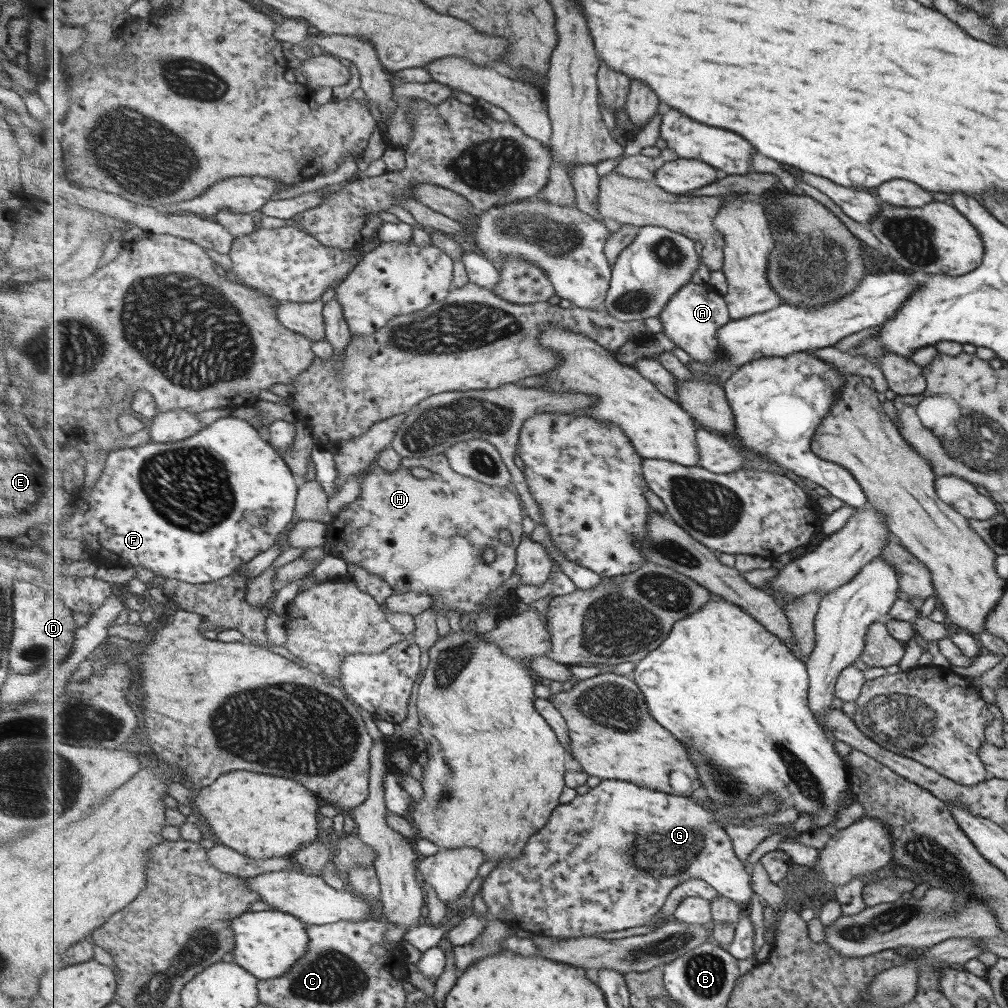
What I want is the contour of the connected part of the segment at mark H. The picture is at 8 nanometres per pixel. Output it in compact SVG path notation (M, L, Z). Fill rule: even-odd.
M445 453L427 458L404 458L403 466L399 468L399 470L395 470L395 472L387 472L387 468L379 468L379 465L375 464L373 468L364 473L358 481L361 490L359 497L350 505L345 506L342 511L335 516L333 522L327 525L326 544L329 546L329 554L357 564L366 569L370 574L376 574L390 585L395 594L420 592L421 594L431 595L431 597L435 599L433 600L432 606L432 609L435 611L435 616L436 612L446 615L449 610L456 611L459 615L467 614L468 612L478 612L481 615L481 619L473 618L472 622L480 621L482 626L485 626L486 623L493 626L498 623L498 620L513 616L509 614L515 611L515 605L519 603L519 596L515 594L514 590L510 592L510 596L505 594L505 604L501 604L501 607L497 605L493 606L493 604L489 604L489 607L486 607L483 602L485 602L485 600L489 601L491 594L495 594L495 592L503 586L503 582L507 582L507 580L513 576L518 566L518 546L521 544L524 534L523 508L521 508L521 500L517 498L517 494L513 494L511 490L507 490L505 487L493 487L489 484L474 480L473 478L458 474L451 468L451 464L449 464L449 460L447 460L447 455ZM415 467L428 470L431 472L431 476L425 480L415 478L415 476L411 474L411 468ZM501 530L507 530L511 534L512 542L510 544L503 544L503 542L501 542L501 538L499 538L499 536L501 536ZM489 547L492 548L496 557L494 561L487 563L483 561L481 556L483 556L483 550Z

